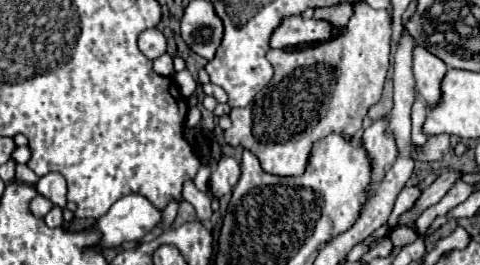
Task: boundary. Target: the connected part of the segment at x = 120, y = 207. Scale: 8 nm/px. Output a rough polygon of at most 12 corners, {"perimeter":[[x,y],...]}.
{"perimeter":[[127,195],[101,215],[99,247],[137,241],[161,219],[141,195]]}

